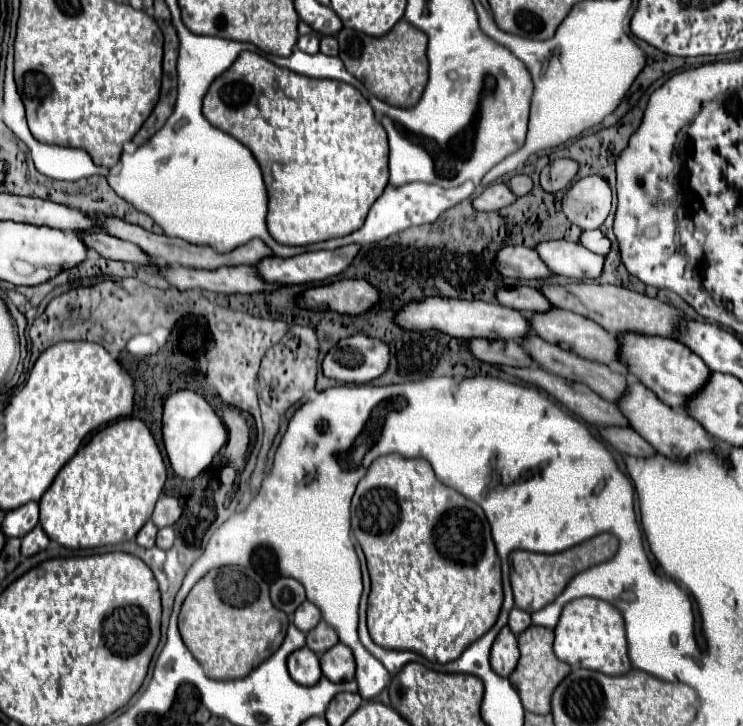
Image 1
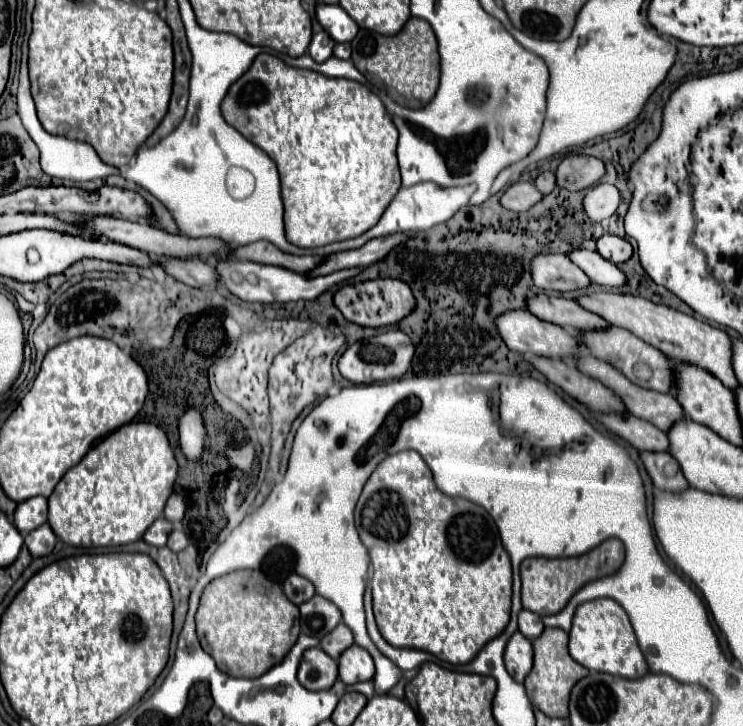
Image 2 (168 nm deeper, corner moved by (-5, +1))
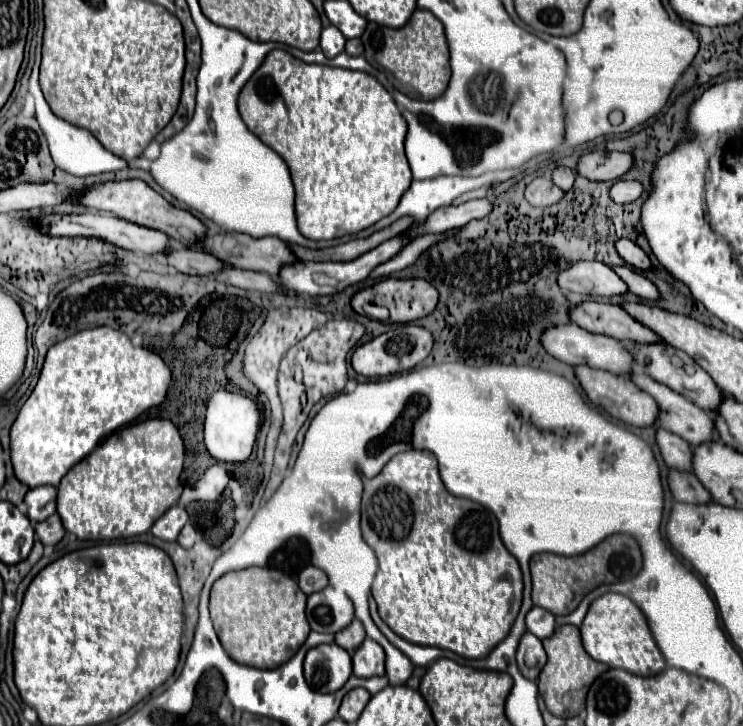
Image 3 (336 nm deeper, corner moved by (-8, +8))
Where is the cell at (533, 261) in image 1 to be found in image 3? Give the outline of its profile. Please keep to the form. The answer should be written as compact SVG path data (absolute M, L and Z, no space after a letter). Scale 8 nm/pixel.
M576 262L572 268L560 272L558 284L562 290L590 294L590 296L624 296L628 292L626 282L602 262Z

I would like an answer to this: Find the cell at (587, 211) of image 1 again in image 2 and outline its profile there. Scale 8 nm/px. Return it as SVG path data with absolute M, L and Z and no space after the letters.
M597 183L587 189L583 197L583 209L591 223L601 223L603 219L611 217L621 203L621 195L615 185L611 183Z

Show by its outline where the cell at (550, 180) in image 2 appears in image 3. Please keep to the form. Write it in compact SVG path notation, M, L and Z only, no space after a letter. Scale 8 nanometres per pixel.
M558 166L558 168L552 172L552 180L554 180L556 186L560 186L560 188L566 192L566 190L572 188L572 184L574 184L574 180L576 180L576 174L574 174L572 170L564 168L564 166Z

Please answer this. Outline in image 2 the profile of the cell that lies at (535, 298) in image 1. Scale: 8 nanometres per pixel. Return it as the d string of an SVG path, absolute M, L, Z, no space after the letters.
M541 293L527 299L527 309L539 319L555 323L569 331L607 327L607 323L599 315L593 315L585 311L583 307L579 307L575 301L563 299L563 297L551 297L551 295Z

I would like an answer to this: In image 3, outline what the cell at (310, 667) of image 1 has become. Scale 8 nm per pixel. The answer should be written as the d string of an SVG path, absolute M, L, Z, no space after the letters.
M320 644L306 654L304 676L312 690L332 694L340 690L352 674L352 658L338 644Z

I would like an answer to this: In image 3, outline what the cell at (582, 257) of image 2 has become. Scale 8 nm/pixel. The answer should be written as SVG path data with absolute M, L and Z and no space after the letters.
M626 266L616 268L616 272L618 272L618 276L628 284L628 290L634 292L636 296L646 298L646 300L652 300L652 302L658 302L658 300L660 300L658 288L656 288L648 278L644 278L640 272L630 270L630 268L626 268Z

